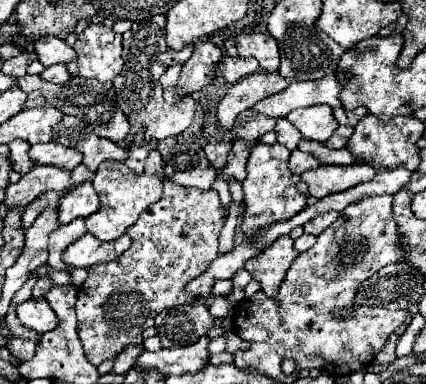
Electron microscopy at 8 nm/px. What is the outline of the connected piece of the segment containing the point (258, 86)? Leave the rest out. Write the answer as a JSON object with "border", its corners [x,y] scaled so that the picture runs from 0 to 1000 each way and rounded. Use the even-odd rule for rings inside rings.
{"border":[[[601,185],[577,206],[563,206],[540,227],[540,237],[516,258],[507,310],[526,341],[540,341],[559,294],[596,279],[610,258],[634,253],[638,242],[657,242],[671,227],[671,206],[653,190]]]}

